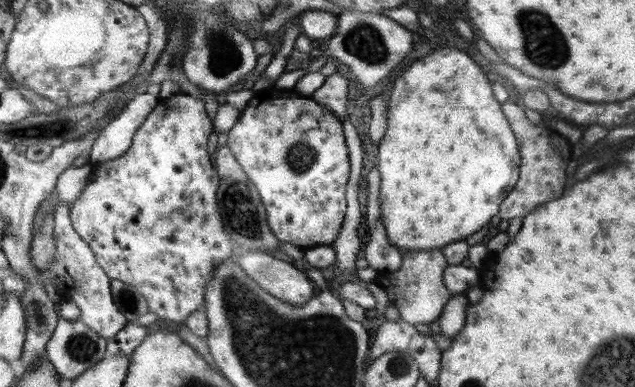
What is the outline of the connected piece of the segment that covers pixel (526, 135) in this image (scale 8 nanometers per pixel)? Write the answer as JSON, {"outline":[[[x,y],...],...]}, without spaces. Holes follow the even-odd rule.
{"outline":[[[508,101],[502,103],[501,108],[514,132],[521,155],[520,179],[516,182],[513,191],[502,201],[497,213],[502,219],[501,225],[504,226],[513,217],[524,217],[534,207],[538,207],[540,203],[546,203],[550,199],[558,199],[562,195],[564,183],[566,183],[566,161],[570,161],[572,153],[570,153],[570,145],[568,145],[565,137],[562,141],[562,137],[556,135],[552,129],[548,129],[548,127],[543,129],[530,122],[524,114],[525,107]],[[563,149],[565,150],[566,159],[562,158]]]}

